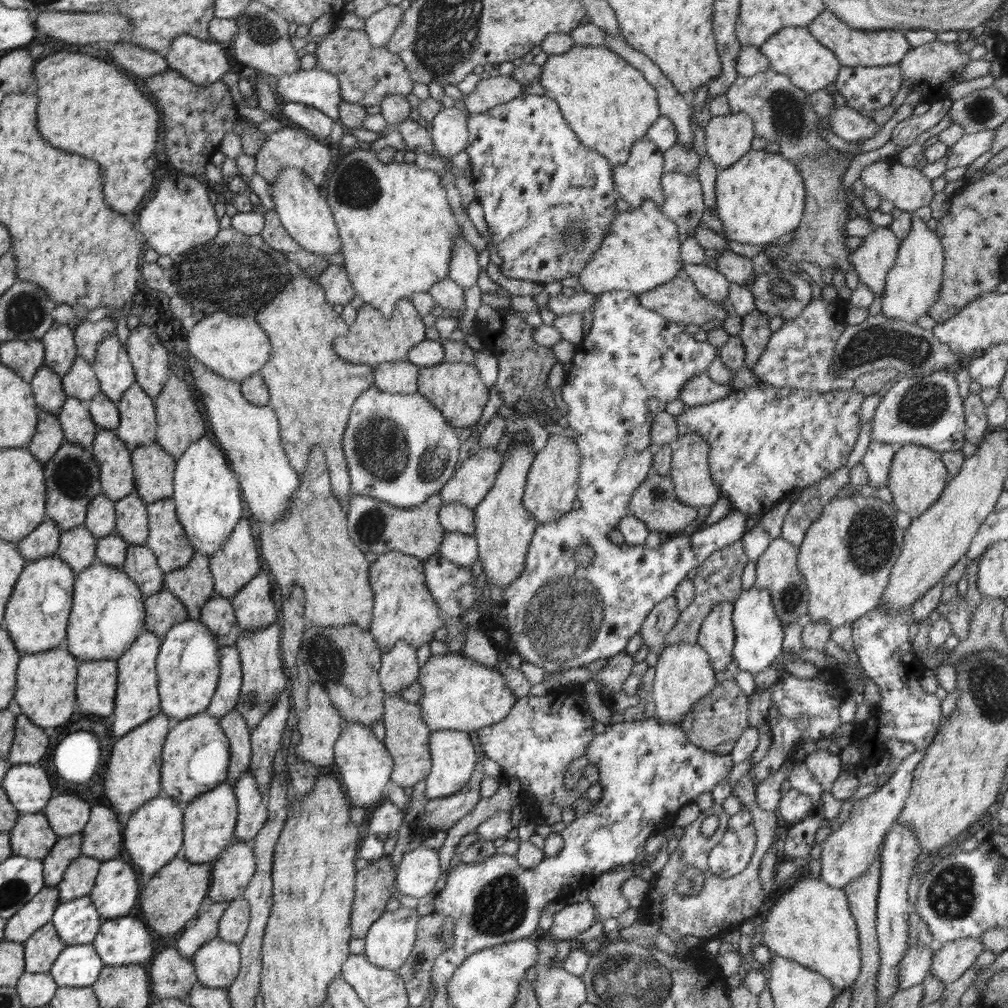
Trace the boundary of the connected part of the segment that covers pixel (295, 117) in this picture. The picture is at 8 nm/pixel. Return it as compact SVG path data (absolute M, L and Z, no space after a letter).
M298 102L285 103L280 113L288 121L310 131L313 138L319 138L325 142L330 140L332 126L336 123L320 110Z

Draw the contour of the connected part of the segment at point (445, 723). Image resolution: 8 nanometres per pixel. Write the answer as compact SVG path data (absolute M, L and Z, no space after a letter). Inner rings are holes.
M464 654L431 655L419 670L417 682L422 687L422 698L417 702L421 708L421 717L432 731L477 731L500 722L518 700L508 689L499 670L494 671Z

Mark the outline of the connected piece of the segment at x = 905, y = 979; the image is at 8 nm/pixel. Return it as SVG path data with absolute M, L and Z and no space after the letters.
M933 946L910 947L899 962L899 990L922 984L924 976L931 970Z

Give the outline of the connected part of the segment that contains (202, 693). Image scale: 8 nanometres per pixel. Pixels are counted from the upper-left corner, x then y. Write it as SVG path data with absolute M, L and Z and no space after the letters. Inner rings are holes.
M181 621L169 629L161 642L156 660L161 712L177 723L205 712L219 679L219 644L199 621Z

